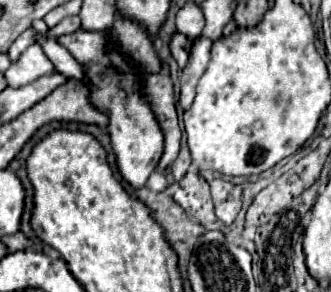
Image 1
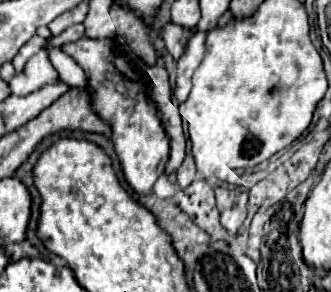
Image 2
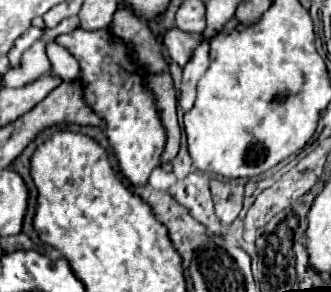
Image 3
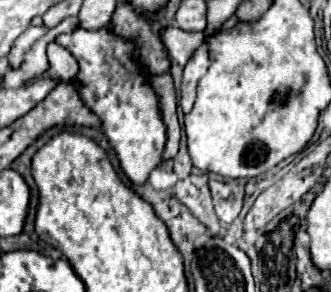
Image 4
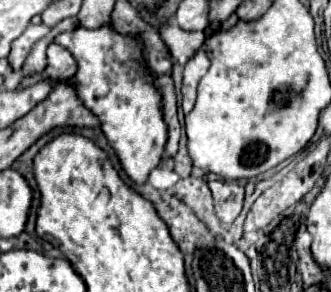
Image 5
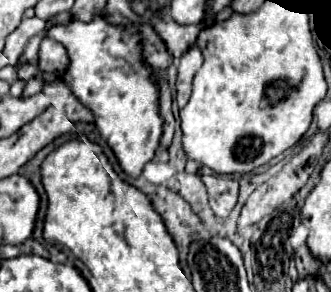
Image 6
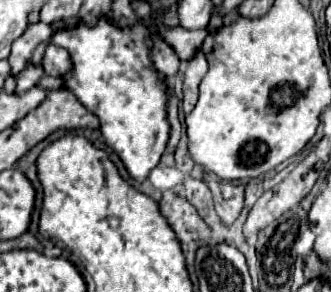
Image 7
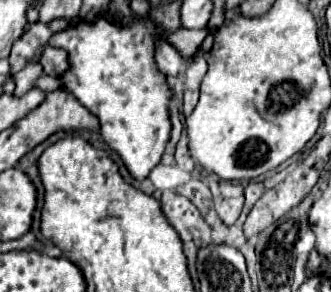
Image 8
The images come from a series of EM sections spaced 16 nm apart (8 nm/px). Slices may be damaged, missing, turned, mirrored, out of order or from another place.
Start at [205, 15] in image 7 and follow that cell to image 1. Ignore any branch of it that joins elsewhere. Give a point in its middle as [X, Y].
[190, 20]

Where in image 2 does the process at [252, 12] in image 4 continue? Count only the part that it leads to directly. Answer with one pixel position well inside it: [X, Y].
[245, 3]

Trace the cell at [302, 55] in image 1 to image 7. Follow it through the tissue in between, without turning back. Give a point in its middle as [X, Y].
[260, 104]

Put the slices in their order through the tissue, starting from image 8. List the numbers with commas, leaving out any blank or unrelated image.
8, 7, 6, 5, 4, 3, 2, 1

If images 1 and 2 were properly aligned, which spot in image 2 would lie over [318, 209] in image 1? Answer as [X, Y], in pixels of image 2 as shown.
[313, 201]

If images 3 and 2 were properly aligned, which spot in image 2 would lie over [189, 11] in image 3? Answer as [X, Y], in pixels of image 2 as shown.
[184, 3]

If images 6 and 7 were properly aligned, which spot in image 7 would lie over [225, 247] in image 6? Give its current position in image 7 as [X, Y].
[231, 253]

